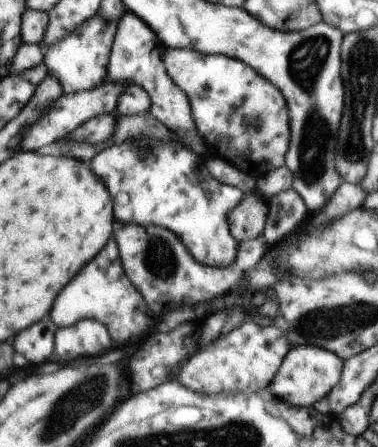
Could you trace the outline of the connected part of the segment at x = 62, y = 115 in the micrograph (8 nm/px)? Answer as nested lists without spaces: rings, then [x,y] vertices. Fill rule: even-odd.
[[[106,81],[103,86],[94,87],[94,89],[78,91],[76,94],[63,94],[60,99],[56,99],[51,110],[44,111],[42,117],[34,125],[30,125],[26,129],[26,137],[22,141],[22,149],[24,151],[34,151],[38,147],[44,147],[50,145],[50,143],[63,140],[68,133],[72,133],[74,129],[78,129],[86,121],[103,114],[115,113],[116,103],[118,103],[120,95],[126,91],[128,85],[129,83],[114,83],[114,81],[110,83],[110,81]]]

